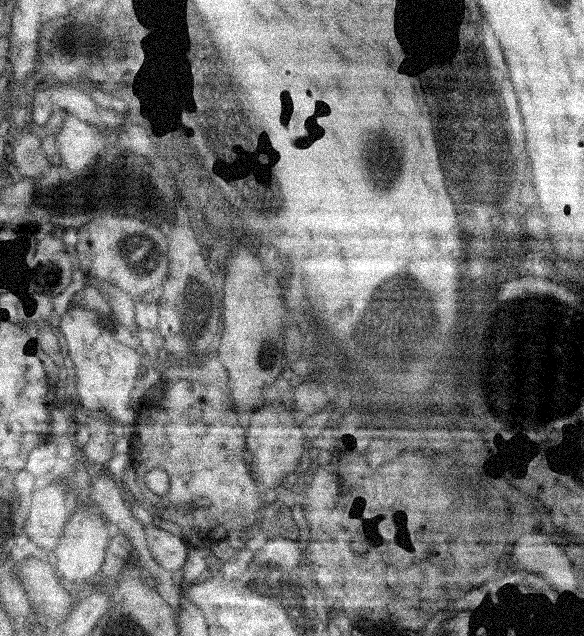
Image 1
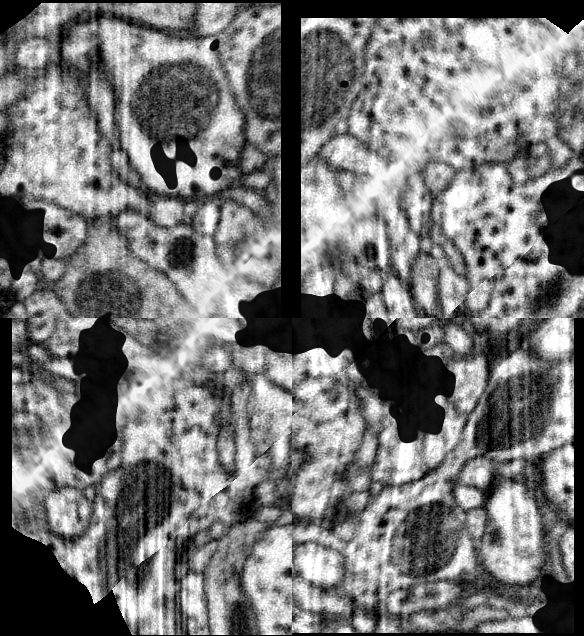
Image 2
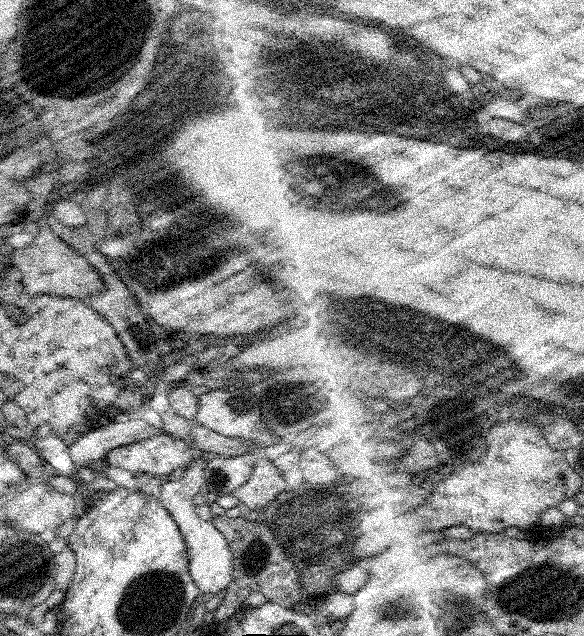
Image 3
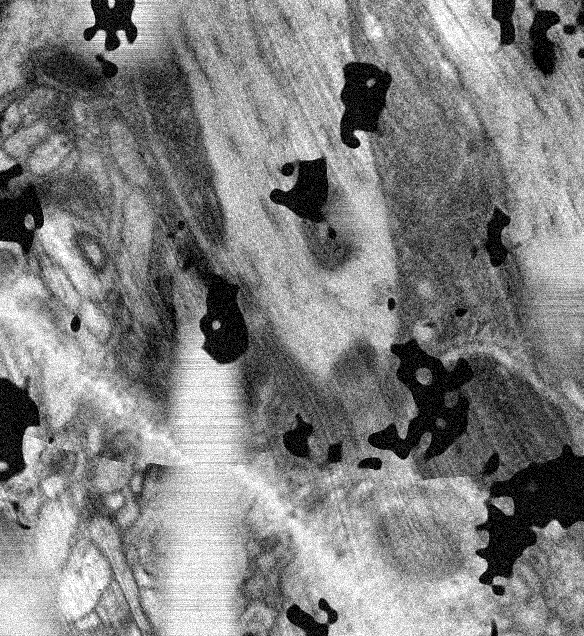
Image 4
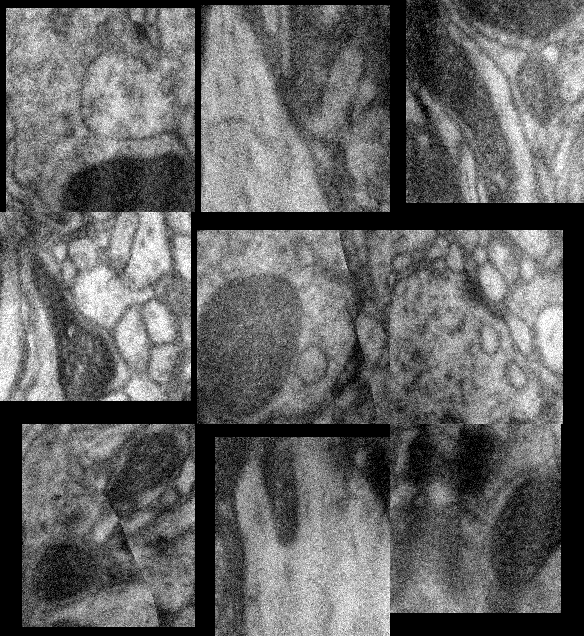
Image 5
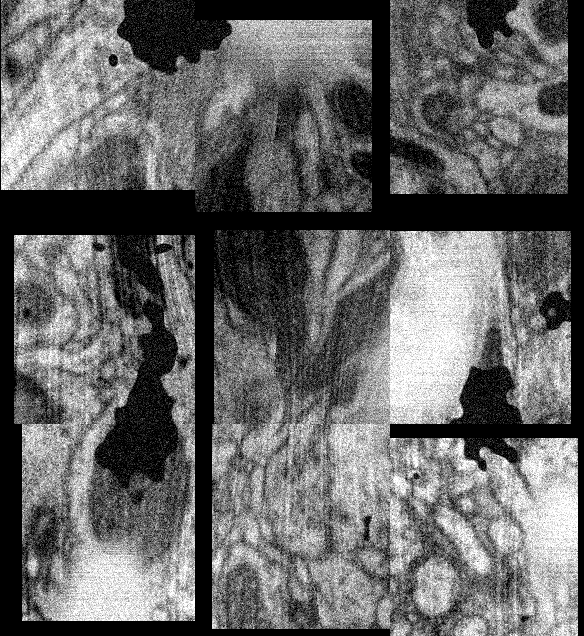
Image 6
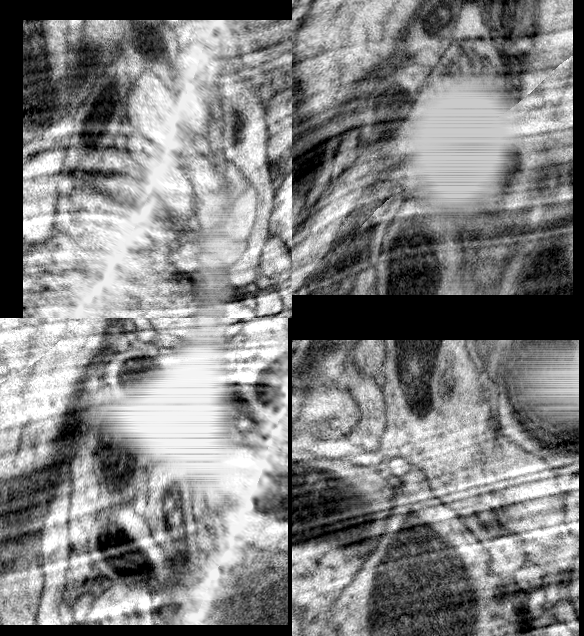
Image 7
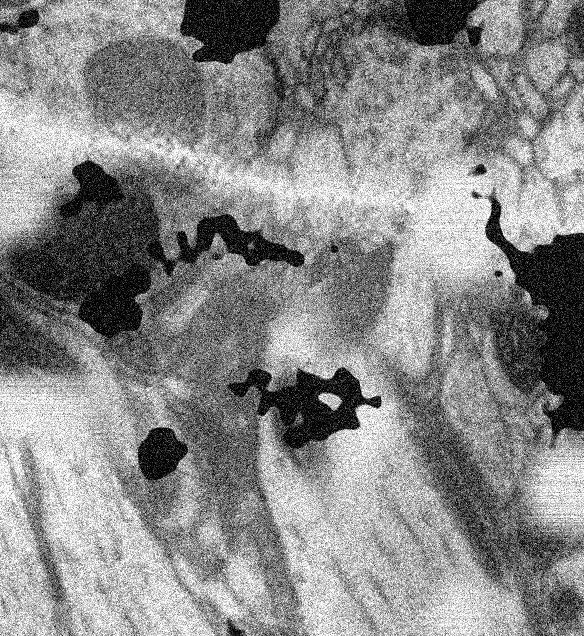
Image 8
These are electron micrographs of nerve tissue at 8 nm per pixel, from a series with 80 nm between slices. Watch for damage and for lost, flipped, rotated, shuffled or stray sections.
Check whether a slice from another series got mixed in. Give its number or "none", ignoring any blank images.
2

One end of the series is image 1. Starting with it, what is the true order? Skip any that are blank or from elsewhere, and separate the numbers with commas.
1, 4, 3, 8, 5, 7, 6

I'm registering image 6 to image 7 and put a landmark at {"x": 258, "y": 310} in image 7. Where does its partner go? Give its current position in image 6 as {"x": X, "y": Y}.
{"x": 493, "y": 550}

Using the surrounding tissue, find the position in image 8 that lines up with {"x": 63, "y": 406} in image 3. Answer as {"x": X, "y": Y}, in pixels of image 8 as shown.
{"x": 449, "y": 120}

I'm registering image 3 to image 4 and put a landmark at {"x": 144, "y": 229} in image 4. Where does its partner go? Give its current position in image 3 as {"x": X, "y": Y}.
{"x": 281, "y": 347}

